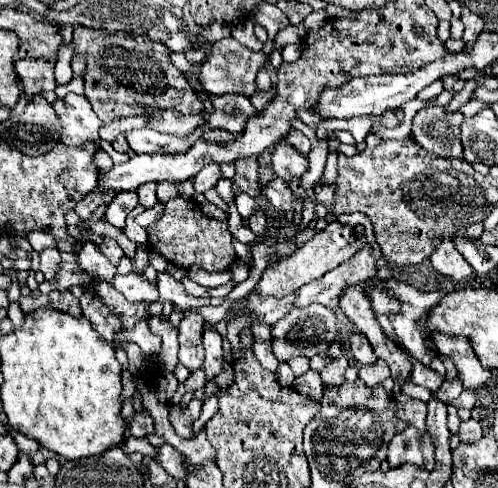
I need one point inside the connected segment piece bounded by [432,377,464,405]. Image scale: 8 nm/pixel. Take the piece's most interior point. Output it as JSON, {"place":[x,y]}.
{"place":[451,389]}

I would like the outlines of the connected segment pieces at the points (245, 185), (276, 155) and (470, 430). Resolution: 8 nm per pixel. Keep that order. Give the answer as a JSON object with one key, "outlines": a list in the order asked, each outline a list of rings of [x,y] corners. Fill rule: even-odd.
{"outlines":[[[[256,155],[238,157],[234,161],[234,169],[236,169],[236,175],[232,177],[234,197],[238,197],[240,193],[246,193],[250,197],[260,197],[262,189],[258,179],[258,157]]],[[[276,143],[272,151],[272,165],[278,179],[282,179],[286,185],[292,179],[300,179],[308,171],[308,159],[302,153],[296,153],[292,145],[288,143]]],[[[474,419],[464,421],[464,423],[460,425],[458,437],[460,437],[462,443],[476,443],[476,441],[480,441],[480,439],[482,439],[482,427],[480,427],[480,423],[474,421]]]]}

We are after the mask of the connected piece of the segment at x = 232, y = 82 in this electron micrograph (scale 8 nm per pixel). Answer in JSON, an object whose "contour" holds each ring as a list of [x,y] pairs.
{"contour":[[[228,37],[212,43],[210,55],[198,65],[198,83],[208,95],[226,95],[226,93],[240,93],[252,97],[256,91],[256,73],[260,71],[270,55],[262,51],[253,51],[240,44],[234,37]]]}

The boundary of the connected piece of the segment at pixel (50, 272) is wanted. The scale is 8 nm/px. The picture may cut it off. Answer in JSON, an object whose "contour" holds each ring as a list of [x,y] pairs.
{"contour":[[[56,247],[44,249],[40,253],[40,271],[42,271],[46,281],[54,281],[56,279],[56,271],[58,271],[60,263],[62,263],[62,259],[60,259],[60,251]]]}

